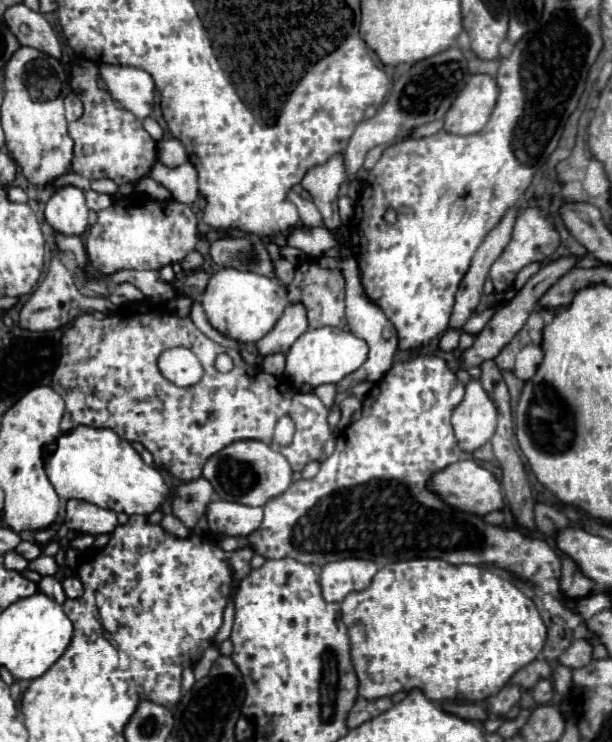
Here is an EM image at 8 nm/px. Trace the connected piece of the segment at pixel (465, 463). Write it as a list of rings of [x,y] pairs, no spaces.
[[[457,460],[453,464],[449,464],[447,468],[443,468],[443,472],[435,472],[435,476],[431,476],[431,484],[427,484],[427,488],[431,488],[431,492],[435,492],[445,504],[449,504],[461,512],[483,516],[487,512],[495,512],[495,510],[503,508],[501,484],[495,480],[495,476],[489,470],[481,468],[475,460]]]

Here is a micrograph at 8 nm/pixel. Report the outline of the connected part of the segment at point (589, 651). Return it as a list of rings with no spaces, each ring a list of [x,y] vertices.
[[[573,640],[571,646],[561,654],[559,662],[567,668],[581,668],[593,658],[593,646],[587,640]]]

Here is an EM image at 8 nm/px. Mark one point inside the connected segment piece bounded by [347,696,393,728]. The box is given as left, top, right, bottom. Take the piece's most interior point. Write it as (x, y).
(364, 710)

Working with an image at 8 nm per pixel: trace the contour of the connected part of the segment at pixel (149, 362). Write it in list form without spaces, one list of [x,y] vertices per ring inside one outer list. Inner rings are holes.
[[[135,302],[111,316],[105,316],[103,320],[97,320],[93,314],[81,314],[63,334],[61,346],[61,362],[53,374],[53,388],[63,396],[67,412],[61,420],[61,432],[67,434],[77,426],[111,428],[127,442],[141,442],[153,454],[157,468],[171,468],[167,472],[183,482],[199,478],[205,460],[231,442],[261,440],[265,444],[271,444],[275,424],[281,416],[291,416],[291,420],[295,422],[293,442],[289,446],[283,446],[281,450],[295,472],[301,472],[313,460],[321,460],[323,444],[331,438],[331,426],[327,422],[329,410],[313,392],[299,392],[291,386],[285,386],[283,394],[275,376],[247,366],[235,348],[221,346],[207,338],[203,332],[199,332],[191,318],[179,318],[167,310],[155,310],[153,306]],[[175,346],[185,346],[193,350],[195,356],[201,360],[205,374],[199,384],[179,388],[161,376],[157,368],[157,358],[163,350]],[[221,352],[227,352],[235,364],[233,370],[227,374],[217,372],[213,366],[217,354]]]

